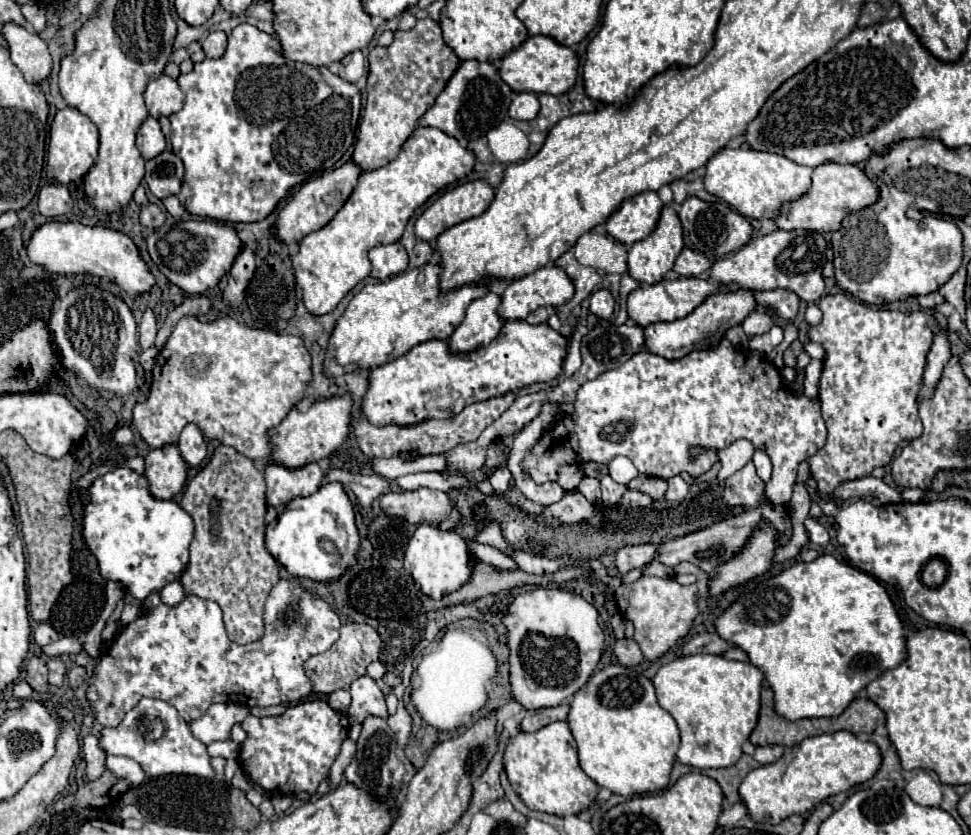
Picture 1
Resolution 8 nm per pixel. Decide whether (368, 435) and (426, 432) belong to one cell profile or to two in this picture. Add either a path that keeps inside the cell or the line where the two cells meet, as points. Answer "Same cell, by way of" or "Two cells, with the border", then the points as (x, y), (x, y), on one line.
Same cell, by way of (396, 442)

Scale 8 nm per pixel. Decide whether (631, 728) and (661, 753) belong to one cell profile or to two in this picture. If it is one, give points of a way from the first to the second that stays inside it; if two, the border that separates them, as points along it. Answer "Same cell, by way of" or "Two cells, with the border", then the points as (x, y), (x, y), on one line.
Same cell, by way of (645, 741)

